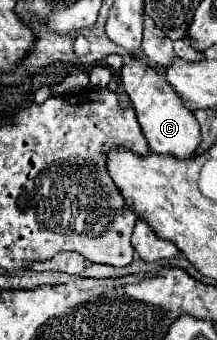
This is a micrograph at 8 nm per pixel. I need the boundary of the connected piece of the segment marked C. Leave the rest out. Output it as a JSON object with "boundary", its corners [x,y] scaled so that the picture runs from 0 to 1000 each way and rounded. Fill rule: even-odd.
{"boundary":[[[608,171],[562,194],[553,229],[691,441],[719,453],[876,465],[922,424],[922,371],[848,300],[802,276],[793,253],[737,224],[737,212],[719,212],[719,200],[654,171]]]}

